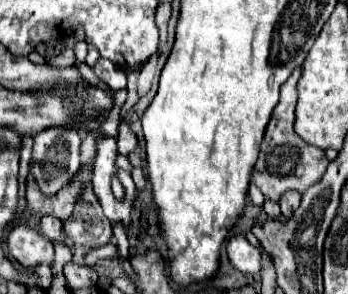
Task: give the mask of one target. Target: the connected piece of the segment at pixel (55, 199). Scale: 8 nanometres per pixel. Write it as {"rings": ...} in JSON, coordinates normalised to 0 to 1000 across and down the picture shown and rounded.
{"rings":[[[239,571],[227,578],[210,612],[181,639],[170,646],[158,667],[129,667],[118,660],[112,633],[83,612],[78,626],[78,707],[89,714],[89,728],[101,741],[124,741],[124,735],[158,735],[170,748],[193,748],[227,680],[227,653],[233,639],[261,619],[261,571]]]}

